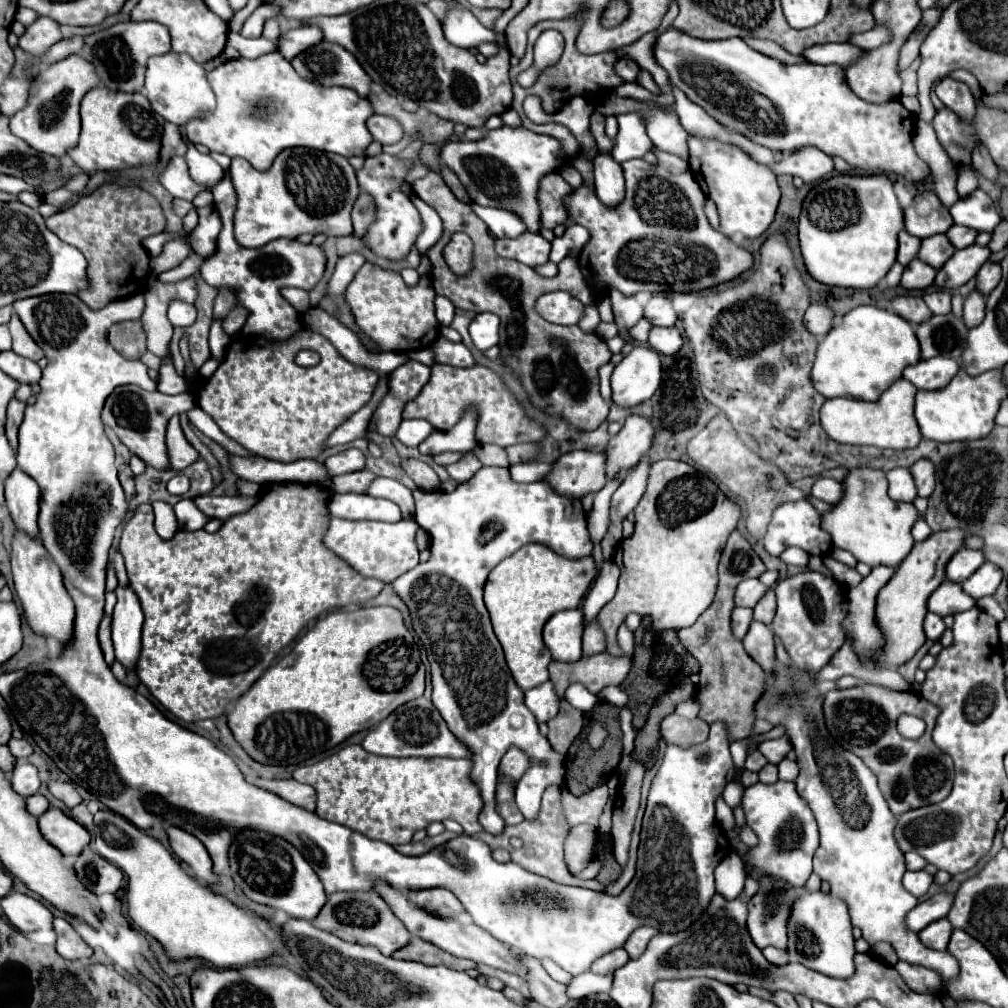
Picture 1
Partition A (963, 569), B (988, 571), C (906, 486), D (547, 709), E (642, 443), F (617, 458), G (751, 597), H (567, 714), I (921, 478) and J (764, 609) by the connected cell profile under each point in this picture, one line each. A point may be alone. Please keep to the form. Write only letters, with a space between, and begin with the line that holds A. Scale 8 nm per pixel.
A
B
C
D
E F
G
H
I
J

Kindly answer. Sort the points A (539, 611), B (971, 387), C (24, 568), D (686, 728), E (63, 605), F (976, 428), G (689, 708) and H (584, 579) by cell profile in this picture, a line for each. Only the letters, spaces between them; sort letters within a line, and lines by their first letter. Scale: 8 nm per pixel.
A H
B F
C E
D
G

